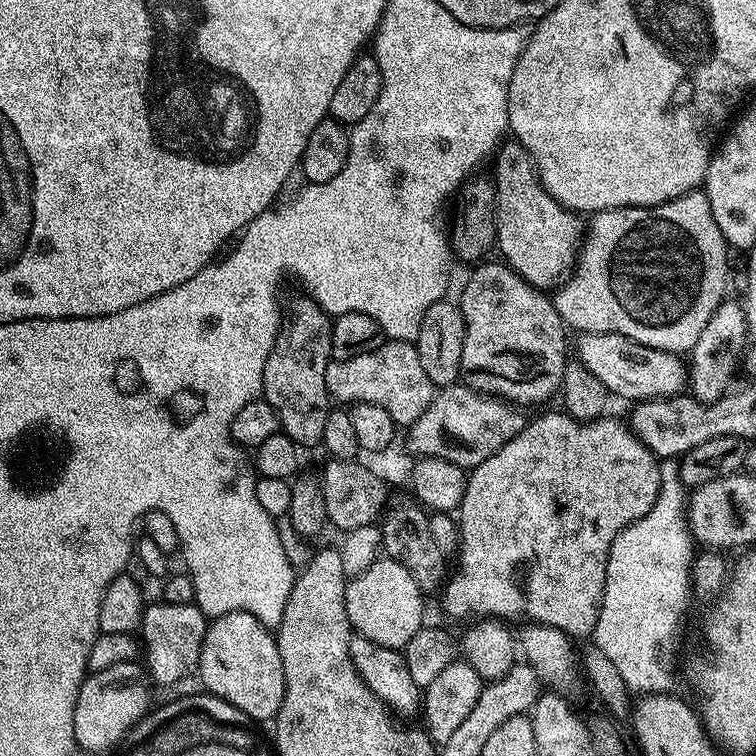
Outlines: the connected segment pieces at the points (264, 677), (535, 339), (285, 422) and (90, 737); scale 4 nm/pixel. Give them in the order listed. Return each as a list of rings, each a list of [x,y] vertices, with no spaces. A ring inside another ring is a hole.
[[[227,612],[209,623],[200,651],[199,672],[209,693],[238,707],[252,722],[271,721],[284,701],[284,671],[276,637],[249,612]]]
[[[480,262],[471,270],[472,277],[464,284],[464,289],[460,292],[458,303],[460,313],[464,319],[464,341],[462,342],[462,362],[460,363],[460,374],[463,383],[469,388],[475,388],[477,392],[486,392],[489,396],[499,396],[517,406],[525,406],[524,404],[540,404],[543,400],[548,400],[552,395],[557,395],[560,383],[564,377],[564,365],[566,357],[564,355],[570,352],[570,344],[564,341],[564,332],[566,333],[566,325],[564,319],[558,314],[555,303],[551,299],[548,300],[543,291],[532,288],[525,280],[516,272],[513,272],[507,264],[497,262],[497,264],[488,264],[489,262]]]
[[[305,302],[292,312],[292,321],[285,323],[276,337],[276,345],[272,348],[270,358],[266,360],[264,371],[264,395],[262,399],[276,411],[280,419],[280,431],[288,436],[301,449],[307,450],[323,445],[322,433],[326,427],[326,418],[330,411],[330,397],[326,390],[326,366],[332,359],[332,320],[328,313],[317,307],[316,304]]]
[[[136,662],[110,666],[110,670],[85,676],[74,706],[74,738],[77,745],[88,752],[116,748],[127,731],[149,711],[147,683],[145,669]]]

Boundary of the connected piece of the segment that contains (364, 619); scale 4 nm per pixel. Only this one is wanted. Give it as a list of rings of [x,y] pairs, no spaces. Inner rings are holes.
[[[378,558],[364,573],[351,577],[346,586],[346,614],[353,629],[379,646],[403,650],[414,634],[426,624],[424,619],[425,593],[421,592],[418,582],[414,582],[412,572],[406,570],[397,560]]]

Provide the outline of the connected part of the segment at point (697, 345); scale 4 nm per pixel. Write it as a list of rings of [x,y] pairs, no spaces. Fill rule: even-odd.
[[[725,298],[718,306],[718,310],[714,310],[710,322],[706,322],[706,330],[702,330],[698,342],[694,342],[690,353],[692,364],[690,360],[686,376],[690,381],[691,395],[701,400],[703,404],[713,404],[725,395],[729,391],[728,383],[731,382],[732,375],[738,372],[738,365],[750,340],[744,311],[745,305],[739,299],[736,301]]]

